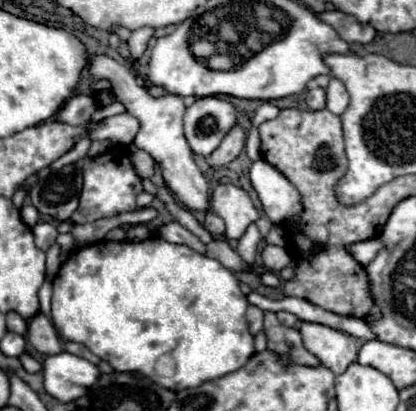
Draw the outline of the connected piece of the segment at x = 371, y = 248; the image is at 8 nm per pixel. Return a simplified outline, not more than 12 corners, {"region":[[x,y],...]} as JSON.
{"region":[[381,237],[351,245],[361,265],[371,263],[381,249]]}

